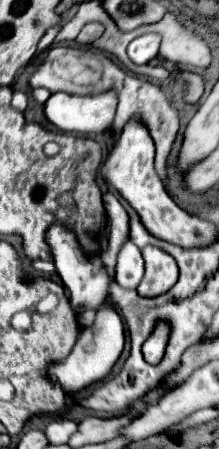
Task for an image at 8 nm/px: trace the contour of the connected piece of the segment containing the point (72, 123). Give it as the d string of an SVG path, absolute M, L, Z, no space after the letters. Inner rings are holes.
M52 93L44 103L46 119L66 133L104 133L108 125L112 125L116 113L116 93L100 93L100 95L70 95L70 93Z

